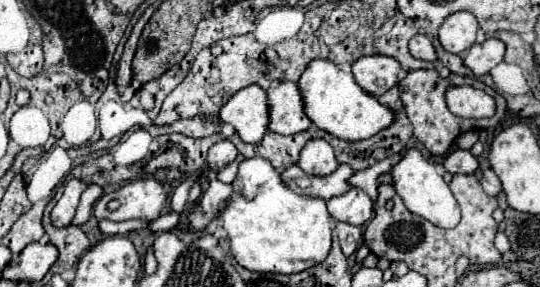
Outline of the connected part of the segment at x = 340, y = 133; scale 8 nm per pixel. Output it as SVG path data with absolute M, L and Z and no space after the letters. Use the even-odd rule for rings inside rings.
M312 60L304 70L302 78L298 80L298 86L302 88L302 98L306 100L308 118L320 130L346 142L372 138L380 130L394 124L394 110L390 110L386 104L380 104L376 96L362 90L356 84L352 72L338 70L338 66L330 60Z

